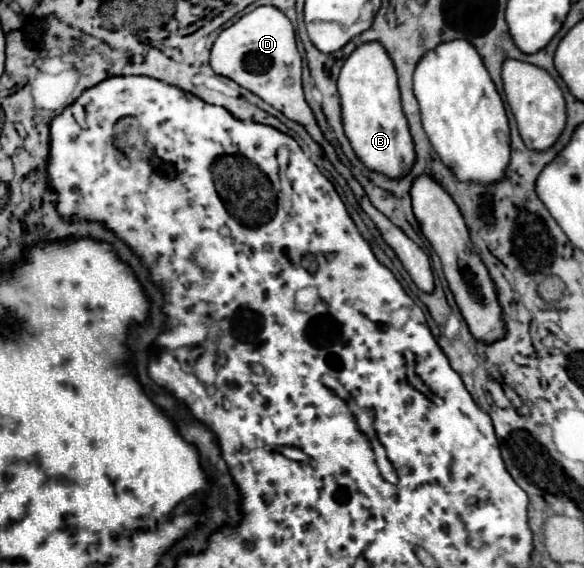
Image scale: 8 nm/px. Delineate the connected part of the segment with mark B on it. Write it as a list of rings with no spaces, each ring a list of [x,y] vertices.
[[[378,41],[356,47],[344,61],[338,77],[338,95],[346,137],[350,139],[352,149],[364,161],[364,165],[394,179],[408,173],[416,157],[414,143],[400,105],[396,69],[388,57],[388,51]]]

